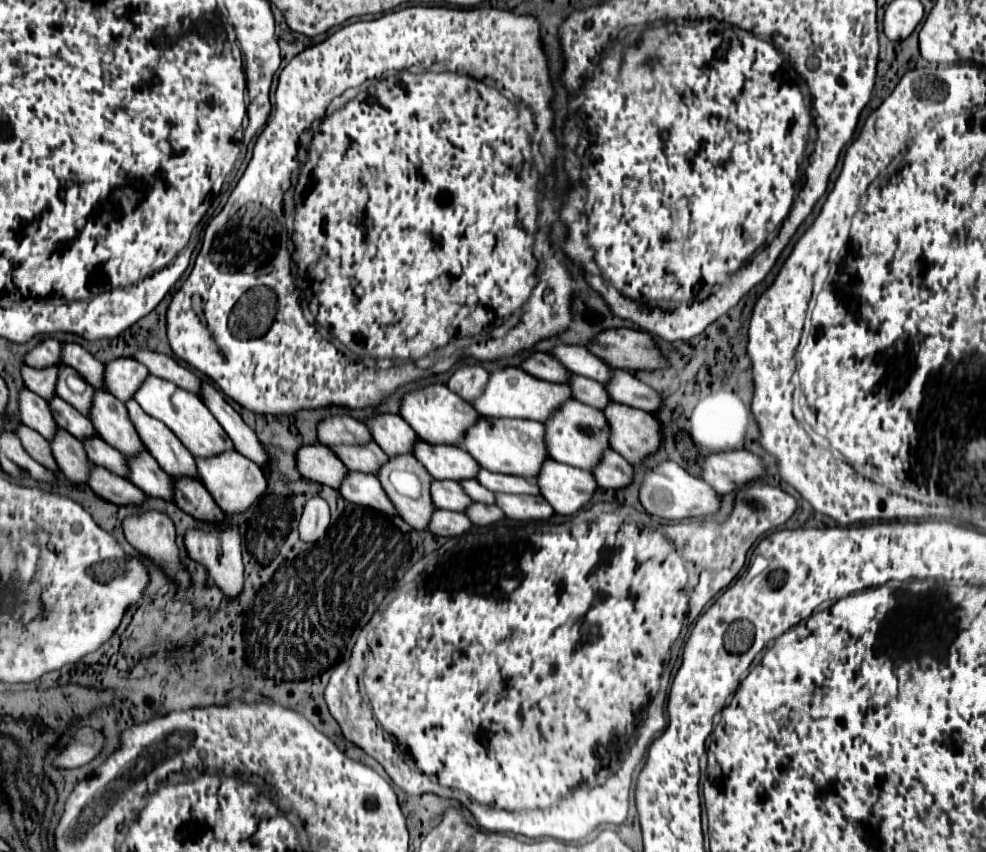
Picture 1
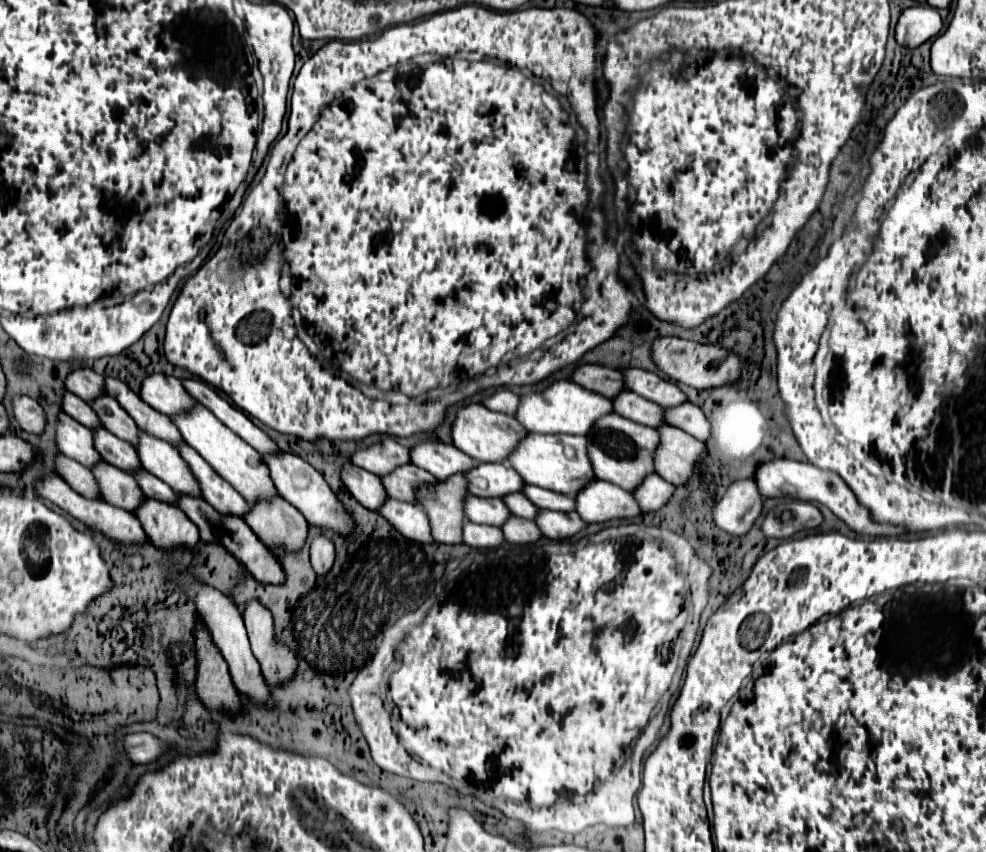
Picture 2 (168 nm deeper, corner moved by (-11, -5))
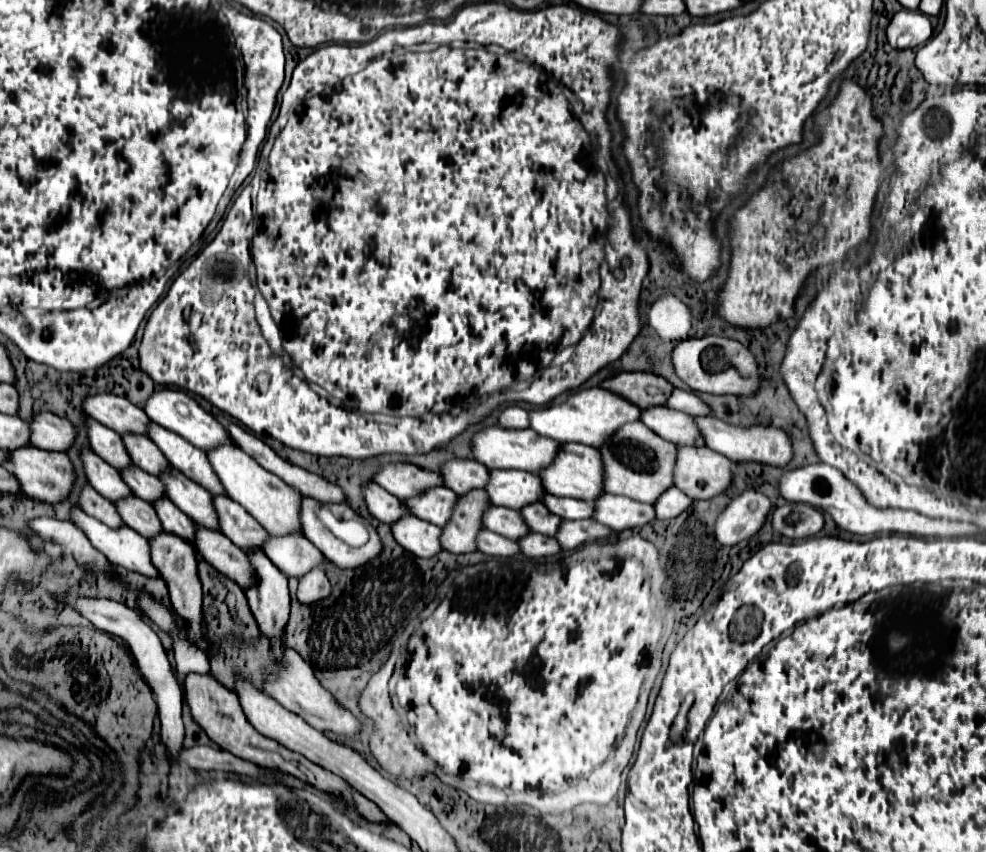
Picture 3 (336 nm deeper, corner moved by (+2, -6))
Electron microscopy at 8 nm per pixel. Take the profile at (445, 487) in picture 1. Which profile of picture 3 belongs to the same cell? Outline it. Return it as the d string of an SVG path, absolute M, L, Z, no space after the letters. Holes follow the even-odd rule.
M493 504L487 506L487 510L481 516L481 524L483 524L483 528L497 532L511 540L517 540L517 538L529 534L523 518L519 518L519 512L511 510L511 508L503 508L503 506L493 506Z

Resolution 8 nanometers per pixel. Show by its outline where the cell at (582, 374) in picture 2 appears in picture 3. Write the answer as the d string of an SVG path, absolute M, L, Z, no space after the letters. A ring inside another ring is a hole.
M621 372L609 380L603 380L601 388L619 394L639 408L665 404L667 396L673 390L665 378L647 372Z

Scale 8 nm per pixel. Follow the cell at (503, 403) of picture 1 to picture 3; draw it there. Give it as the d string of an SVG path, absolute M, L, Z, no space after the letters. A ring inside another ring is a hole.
M603 388L577 390L569 394L565 402L561 404L551 404L551 406L529 410L529 428L535 430L537 434L553 438L559 444L583 442L595 448L599 446L599 442L603 442L607 434L613 434L619 426L623 426L623 422L633 422L633 420L639 420L639 408Z

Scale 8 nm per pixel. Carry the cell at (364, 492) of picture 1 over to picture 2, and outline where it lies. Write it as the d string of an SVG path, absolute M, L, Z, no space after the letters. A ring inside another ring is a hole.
M388 499L380 507L380 515L386 517L396 527L396 531L400 531L406 539L418 541L422 545L434 543L432 529L428 525L428 515L418 505Z

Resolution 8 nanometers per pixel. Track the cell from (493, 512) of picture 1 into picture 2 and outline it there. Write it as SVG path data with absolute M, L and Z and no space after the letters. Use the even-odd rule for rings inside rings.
M510 517L510 521L506 521L502 525L502 531L506 535L506 541L510 543L520 543L520 545L526 545L526 543L536 543L542 533L538 529L538 525L534 521L528 521L528 519L518 519L518 517Z

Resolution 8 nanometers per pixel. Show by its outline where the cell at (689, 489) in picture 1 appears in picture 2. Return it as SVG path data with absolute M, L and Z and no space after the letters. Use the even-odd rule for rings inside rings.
M736 481L728 487L718 505L714 505L712 515L716 525L728 535L742 537L746 535L756 519L760 517L764 499L756 489L754 481Z

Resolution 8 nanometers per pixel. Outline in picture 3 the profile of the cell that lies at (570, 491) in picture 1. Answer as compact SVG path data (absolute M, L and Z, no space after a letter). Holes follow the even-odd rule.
M603 492L593 502L593 516L591 520L609 526L615 532L621 532L625 528L637 528L655 518L653 506L635 502L627 496L615 496Z

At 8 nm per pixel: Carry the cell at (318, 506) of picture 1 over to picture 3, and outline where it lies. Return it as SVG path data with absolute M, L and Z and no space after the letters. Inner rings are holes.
M315 568L311 572L307 572L301 580L299 580L299 590L297 590L297 598L305 604L313 604L321 598L329 596L329 580L325 576L323 570Z

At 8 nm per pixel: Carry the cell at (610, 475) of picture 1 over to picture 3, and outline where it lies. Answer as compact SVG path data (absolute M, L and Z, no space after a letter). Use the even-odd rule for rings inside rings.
M671 486L669 490L665 490L655 502L653 502L653 508L655 508L655 514L657 518L675 518L679 516L683 510L687 510L691 506L693 500L689 500L679 488Z

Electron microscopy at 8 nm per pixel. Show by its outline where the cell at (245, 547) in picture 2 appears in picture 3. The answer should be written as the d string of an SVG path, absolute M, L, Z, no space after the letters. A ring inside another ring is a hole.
M249 550L245 552L247 554L247 560L253 568L253 574L255 574L255 584L251 584L249 588L245 588L245 596L249 600L249 606L251 606L251 612L259 624L259 630L269 636L271 640L271 650L273 650L273 656L277 660L281 660L281 652L283 652L283 644L281 644L281 636L283 636L283 626L287 624L287 618L289 618L289 590L287 590L287 576L283 572L279 572L275 568L275 564L271 564L271 560L259 552L259 550Z

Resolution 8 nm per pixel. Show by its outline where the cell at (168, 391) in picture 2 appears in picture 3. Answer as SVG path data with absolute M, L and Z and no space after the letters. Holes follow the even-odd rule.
M173 388L155 390L149 396L149 400L145 402L145 408L143 410L145 410L145 414L153 422L159 422L159 426L167 426L167 430L175 430L179 436L187 438L187 442L191 442L193 446L197 446L201 450L211 450L215 446L219 446L221 442L231 442L231 438L227 438L227 432L219 426L219 422L215 422L215 418L209 412L205 412L183 390L173 390Z

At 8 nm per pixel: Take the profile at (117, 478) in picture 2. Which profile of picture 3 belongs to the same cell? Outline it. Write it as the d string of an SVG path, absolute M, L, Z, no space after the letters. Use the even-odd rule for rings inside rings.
M129 494L117 502L113 502L121 520L131 526L133 530L137 530L139 534L143 534L145 538L149 538L151 534L155 534L155 530L161 530L159 526L159 518L155 514L155 510L151 510L151 504Z

